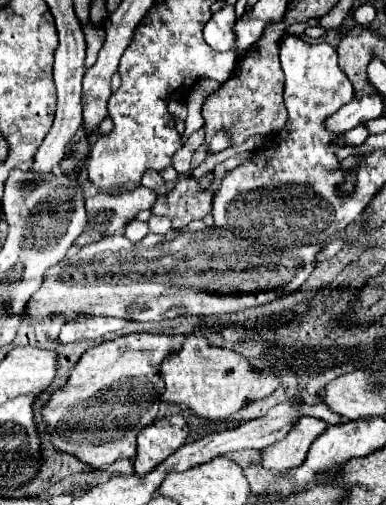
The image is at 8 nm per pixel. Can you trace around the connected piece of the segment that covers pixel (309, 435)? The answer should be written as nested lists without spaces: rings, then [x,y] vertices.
[[[302,415],[284,439],[260,449],[262,467],[274,473],[286,473],[290,469],[300,467],[300,463],[306,459],[308,447],[326,427],[328,423]]]

